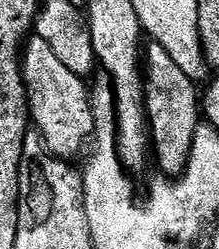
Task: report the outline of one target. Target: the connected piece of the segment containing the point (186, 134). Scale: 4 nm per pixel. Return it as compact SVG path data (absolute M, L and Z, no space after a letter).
M152 43L149 44L149 49L147 46L146 52L142 57L142 68L146 74L146 104L148 107L148 120L150 124L150 137L154 142L154 155L160 159L160 165L165 169L167 176L172 179L179 178L183 174L184 170L188 167L188 161L192 158L192 148L194 147L194 139L196 138L196 133L200 130L202 124L202 93L199 89L197 82L190 79L190 75L186 75L186 71L182 71L182 67L178 67L178 63L174 63L174 59L170 59L170 55L166 52L161 45Z

